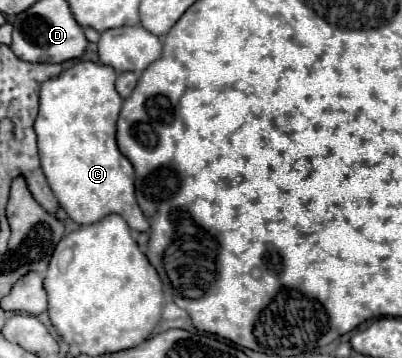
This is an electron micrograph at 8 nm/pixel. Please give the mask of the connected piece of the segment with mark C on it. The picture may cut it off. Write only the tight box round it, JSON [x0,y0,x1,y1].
[33,61,149,231]

